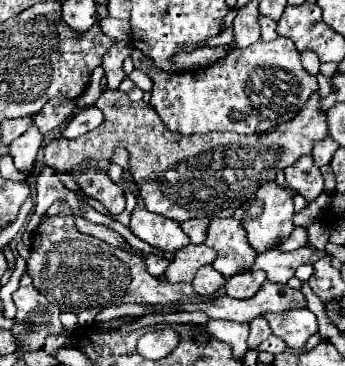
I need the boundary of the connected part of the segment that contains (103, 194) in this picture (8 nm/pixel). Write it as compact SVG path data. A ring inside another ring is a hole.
M105 90L95 106L105 114L105 122L81 136L81 138L57 138L51 140L43 150L43 160L57 174L75 176L73 170L81 162L93 162L93 170L85 170L83 180L75 180L85 196L91 196L105 204L115 216L121 214L121 190L107 178L111 154L117 146L123 146L131 156L131 173L138 184L145 207L150 212L165 218L185 222L189 218L227 218L259 190L263 182L275 178L277 170L291 166L299 156L311 154L313 142L327 134L327 118L317 106L319 94L313 94L305 108L289 122L277 126L267 134L239 136L233 132L209 132L185 136L171 132L163 126L157 112L141 102L131 102L127 92ZM211 214L211 216L197 216Z

